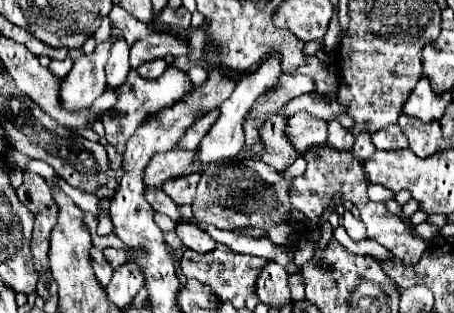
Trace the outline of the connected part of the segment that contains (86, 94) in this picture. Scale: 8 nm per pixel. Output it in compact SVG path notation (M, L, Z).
M112 30L110 40L98 44L92 56L82 56L74 60L72 70L60 84L60 104L68 112L82 112L82 108L90 108L92 102L104 92L106 78L104 68L108 60L108 52L112 42L122 36L118 30Z

